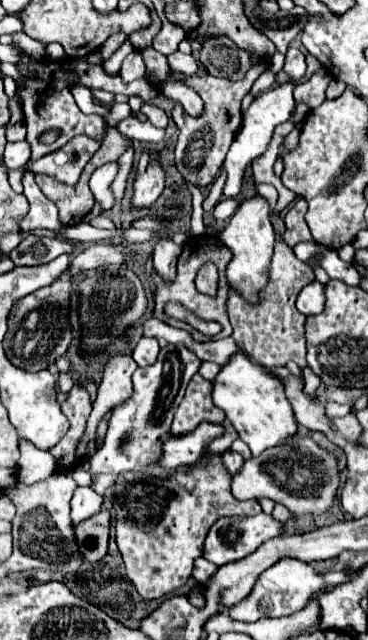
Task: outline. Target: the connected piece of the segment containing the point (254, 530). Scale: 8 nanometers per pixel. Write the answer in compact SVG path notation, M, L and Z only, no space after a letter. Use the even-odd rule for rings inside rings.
M259 513L253 517L221 517L215 521L215 527L211 527L207 533L203 557L215 565L225 565L229 561L237 561L253 553L263 541L277 537L279 533L281 533L281 523L277 523L271 515L265 515L265 513Z

